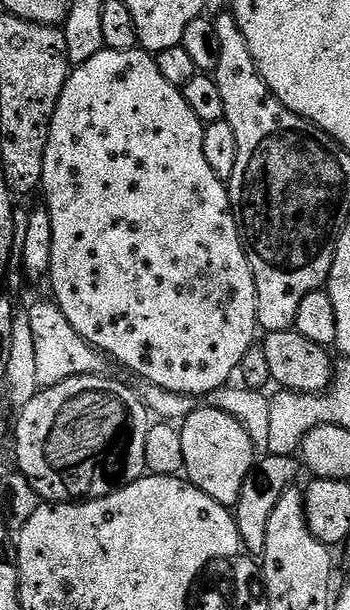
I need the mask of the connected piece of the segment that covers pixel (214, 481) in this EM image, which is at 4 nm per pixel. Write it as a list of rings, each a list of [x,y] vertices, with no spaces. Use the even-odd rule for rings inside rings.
[[[204,405],[190,413],[180,424],[180,429],[183,437],[184,478],[219,505],[236,508],[243,481],[247,481],[247,473],[251,473],[255,462],[253,442],[251,437],[247,437],[247,429],[243,429],[235,417]]]

